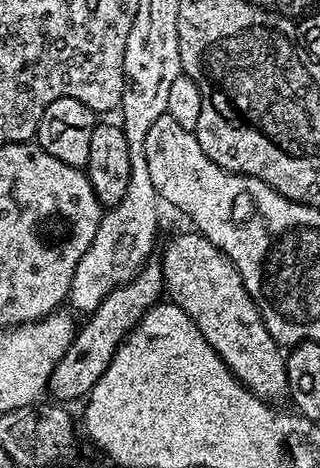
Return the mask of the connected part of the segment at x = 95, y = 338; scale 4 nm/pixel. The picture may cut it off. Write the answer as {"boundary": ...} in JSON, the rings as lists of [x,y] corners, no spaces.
{"boundary":[[[149,261],[128,280],[114,288],[104,298],[102,305],[87,316],[88,319],[72,337],[72,344],[66,353],[54,365],[48,378],[47,394],[57,404],[69,405],[75,399],[83,400],[92,391],[92,386],[106,373],[114,353],[120,348],[120,342],[131,333],[136,322],[153,307],[165,290],[164,269],[159,262]]]}

